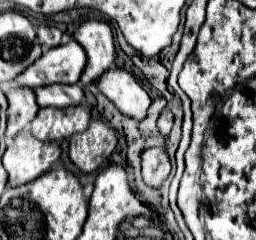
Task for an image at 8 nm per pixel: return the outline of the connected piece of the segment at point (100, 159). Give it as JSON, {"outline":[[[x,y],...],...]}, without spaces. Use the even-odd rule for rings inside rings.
{"outline":[[[94,120],[82,134],[70,136],[68,156],[84,174],[96,172],[116,148],[116,132],[102,120]]]}

